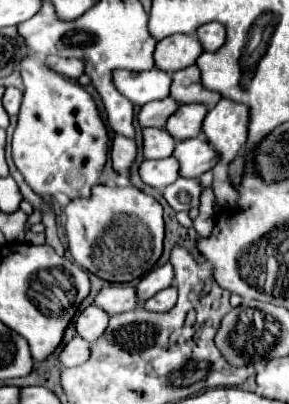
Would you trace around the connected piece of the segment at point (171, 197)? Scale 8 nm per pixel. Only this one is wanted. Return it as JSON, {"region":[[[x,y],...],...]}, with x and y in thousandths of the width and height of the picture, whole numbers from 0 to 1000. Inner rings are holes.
{"region":[[[616,441],[602,455],[574,460],[567,490],[574,500],[609,520],[644,520],[657,525],[664,515],[692,510],[692,480],[699,480],[699,450],[692,446],[651,446],[651,441]]]}

